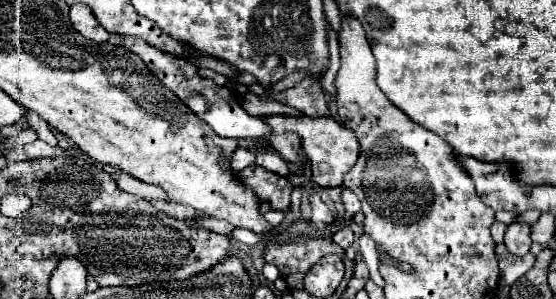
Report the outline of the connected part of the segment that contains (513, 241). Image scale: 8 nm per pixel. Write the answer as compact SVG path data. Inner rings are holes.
M518 222L510 224L506 234L504 234L504 244L506 244L506 248L512 256L518 256L518 258L526 256L528 250L530 250L530 244L532 244L530 226L528 224L518 224Z

